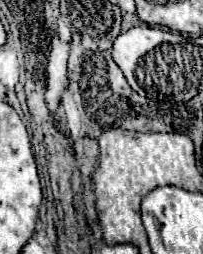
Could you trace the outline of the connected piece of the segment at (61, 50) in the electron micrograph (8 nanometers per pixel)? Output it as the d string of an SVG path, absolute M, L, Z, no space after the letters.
M52 35L52 53L46 67L46 101L54 111L62 99L62 91L68 87L66 77L66 61L68 61L70 45L64 43L58 35Z

